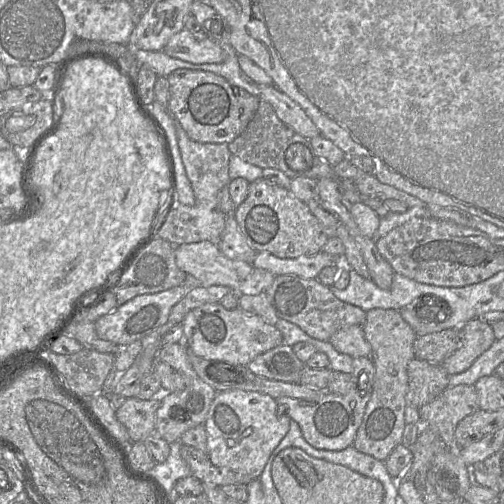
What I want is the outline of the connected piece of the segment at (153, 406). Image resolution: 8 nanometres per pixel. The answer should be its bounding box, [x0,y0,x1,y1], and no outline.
[116,395,161,443]

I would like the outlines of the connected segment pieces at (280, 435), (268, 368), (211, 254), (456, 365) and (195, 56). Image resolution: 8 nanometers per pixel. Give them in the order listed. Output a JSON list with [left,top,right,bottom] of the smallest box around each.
[[204,389,291,479],[247,344,305,383],[174,241,276,295],[441,319,495,375],[163,28,225,64]]

